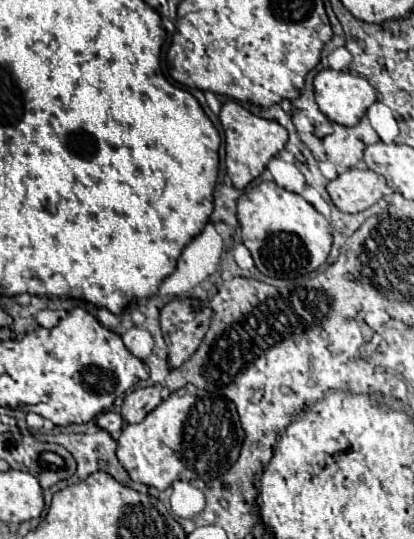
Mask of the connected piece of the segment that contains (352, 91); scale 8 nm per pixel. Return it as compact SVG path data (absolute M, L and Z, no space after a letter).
M321 70L315 80L315 102L319 106L319 110L331 120L337 122L341 126L355 126L367 112L367 108L377 100L377 92L373 90L373 86L359 74L353 72L337 72L337 70Z

